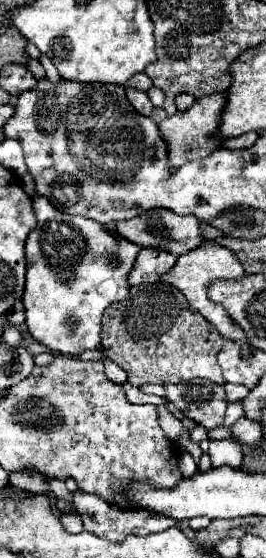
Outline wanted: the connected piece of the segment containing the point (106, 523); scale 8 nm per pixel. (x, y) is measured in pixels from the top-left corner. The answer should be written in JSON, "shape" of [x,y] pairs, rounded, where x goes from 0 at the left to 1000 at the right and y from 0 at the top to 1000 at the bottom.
{"shape":[[[286,880],[278,884],[278,909],[286,916],[308,923],[316,934],[316,948],[338,955],[361,955],[406,970],[466,970],[474,959],[504,955],[504,959],[556,959],[556,955],[594,955],[617,952],[632,944],[662,944],[669,934],[632,927],[632,923],[556,923],[556,916],[481,916],[436,905],[398,901],[391,894],[376,894],[368,887],[346,884],[316,884],[316,880]]]}

